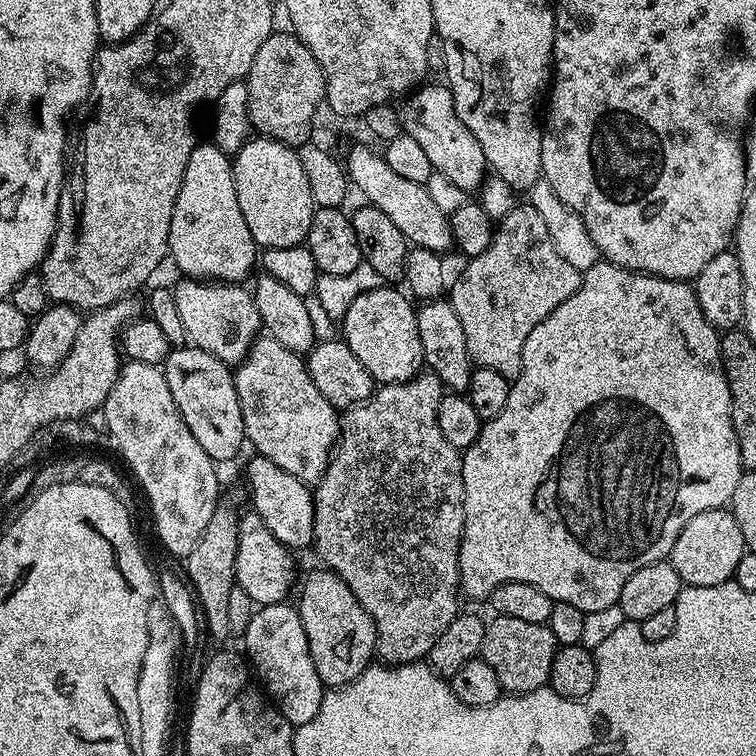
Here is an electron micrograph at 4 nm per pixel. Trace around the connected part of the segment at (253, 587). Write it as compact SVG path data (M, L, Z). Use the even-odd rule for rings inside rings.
M251 510L245 511L238 520L238 558L236 559L236 587L246 590L250 594L253 605L263 606L266 604L283 604L289 599L288 595L293 595L296 580L296 564L292 561L293 553L270 530L266 530L266 522L258 518L258 514Z

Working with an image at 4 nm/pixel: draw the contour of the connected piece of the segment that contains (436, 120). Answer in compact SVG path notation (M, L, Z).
M428 82L417 87L403 101L400 121L404 127L403 135L414 138L414 142L422 146L426 158L430 158L430 166L435 175L446 178L466 194L475 193L483 185L490 172L486 154L482 154L482 146L478 146L478 138L474 138L474 134L466 130L466 122L458 118L452 105L452 91L449 90L447 83Z

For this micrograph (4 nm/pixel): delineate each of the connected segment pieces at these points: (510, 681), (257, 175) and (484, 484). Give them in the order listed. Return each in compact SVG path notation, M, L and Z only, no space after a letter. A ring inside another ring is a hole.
M493 615L491 619L484 625L479 659L490 662L505 693L527 694L541 691L548 684L552 663L558 651L556 639L548 625L521 622L519 618L498 615Z
M257 135L235 152L232 173L238 207L257 246L261 249L298 246L307 241L317 206L296 149L269 136Z
M598 262L590 266L582 273L578 290L562 302L562 306L555 308L534 330L530 330L530 338L526 338L526 346L522 346L522 366L515 380L511 381L512 389L506 398L506 406L502 406L502 414L498 418L490 418L480 425L478 438L469 448L463 449L460 461L462 462L462 486L464 487L464 529L460 539L460 591L465 597L472 600L487 601L493 590L502 586L502 582L530 582L530 586L538 586L542 594L546 594L554 602L570 602L570 606L578 606L586 614L592 612L604 612L607 608L615 609L620 602L622 586L626 586L626 578L634 574L634 570L642 570L642 566L656 564L660 560L668 560L672 555L674 542L678 542L678 534L682 534L682 526L690 522L690 518L702 514L706 510L723 508L731 501L734 494L734 486L738 486L738 478L742 471L742 458L738 454L738 438L734 434L732 425L732 403L730 402L730 388L728 379L722 366L722 354L720 353L721 333L702 314L698 306L695 287L687 280L671 280L661 276L647 276L645 272L631 272L629 268L619 268L616 264Z

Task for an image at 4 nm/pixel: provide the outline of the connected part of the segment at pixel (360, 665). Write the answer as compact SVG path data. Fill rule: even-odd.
M323 566L317 569L317 572L305 578L304 585L303 580L299 585L298 611L306 630L306 642L310 642L310 658L314 658L318 678L329 689L341 688L361 676L373 663L376 656L376 631L370 614L362 610L350 586L346 586L346 582L342 582L336 572L329 572Z

